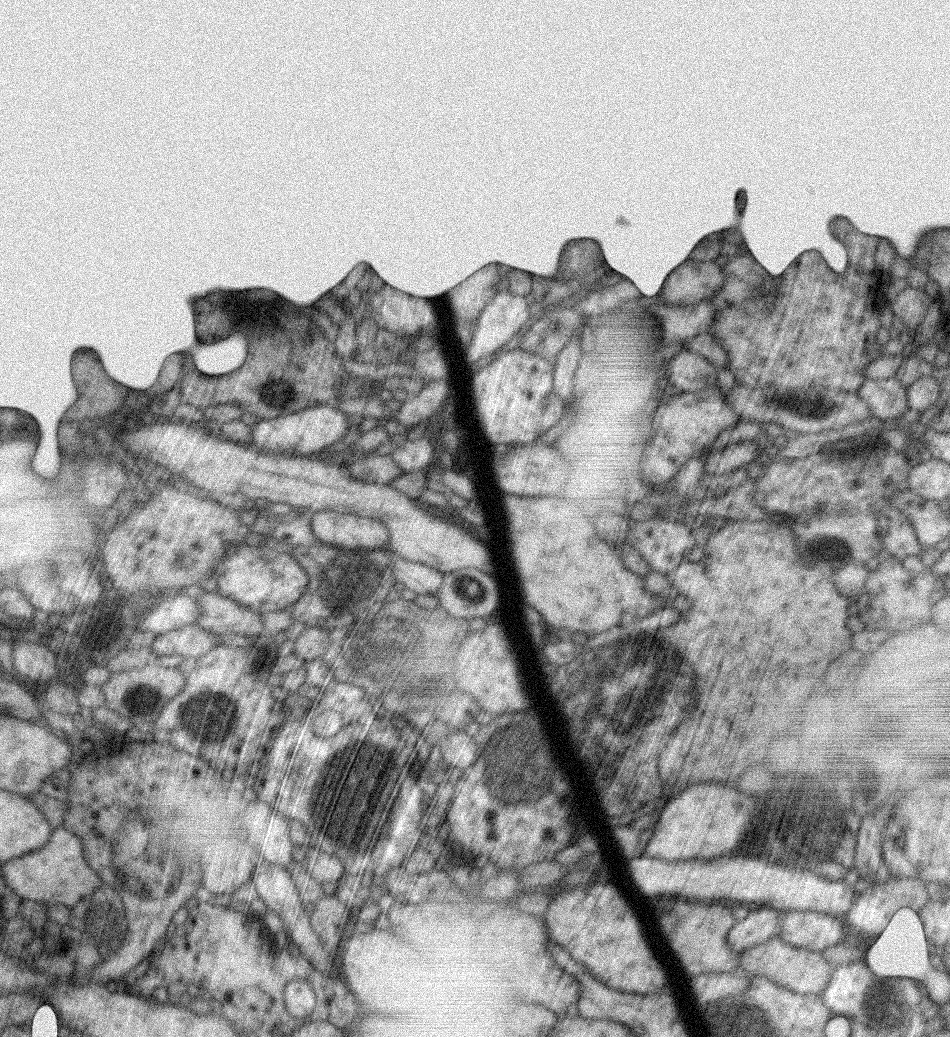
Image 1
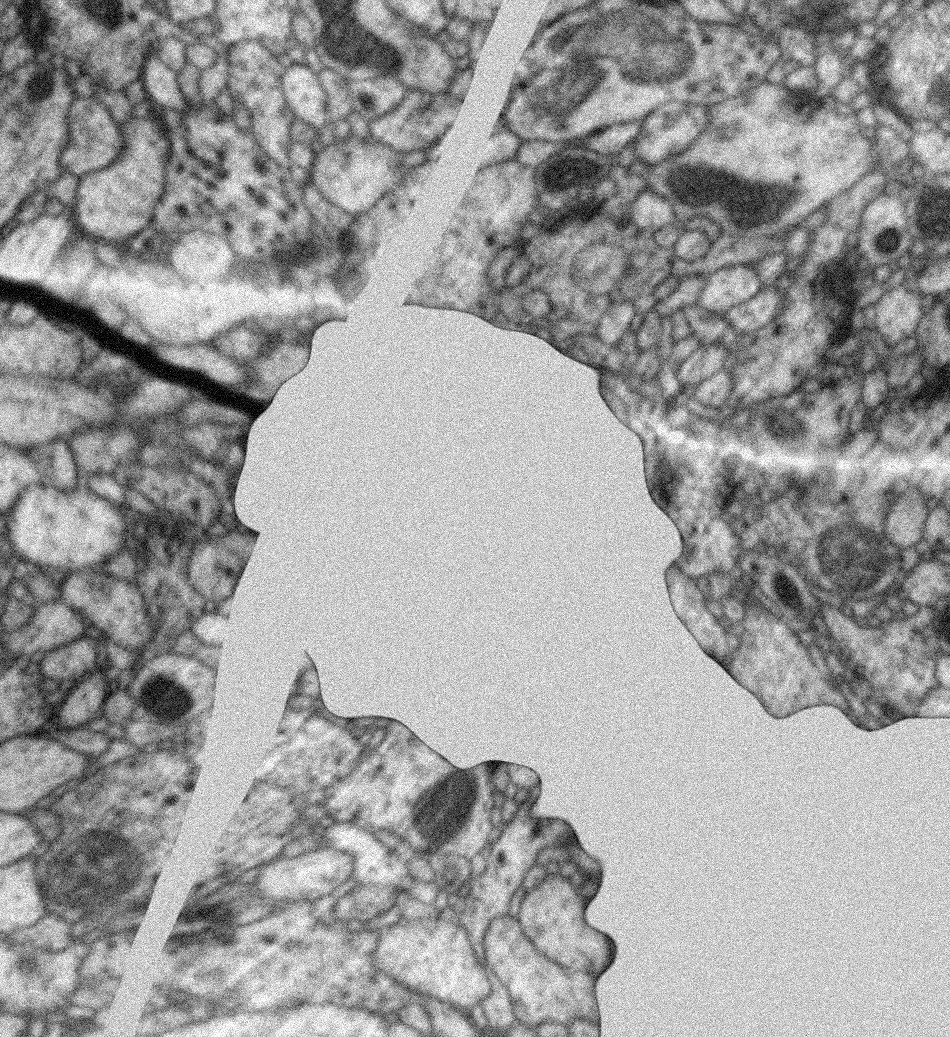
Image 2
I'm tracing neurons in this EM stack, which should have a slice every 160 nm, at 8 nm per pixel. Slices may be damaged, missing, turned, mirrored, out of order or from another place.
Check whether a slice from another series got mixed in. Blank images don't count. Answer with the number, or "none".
none

